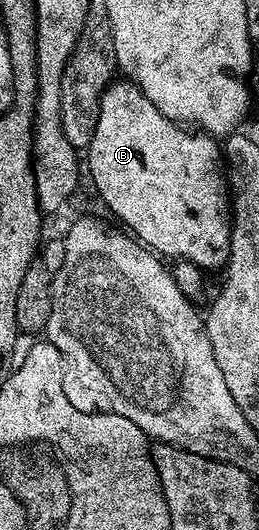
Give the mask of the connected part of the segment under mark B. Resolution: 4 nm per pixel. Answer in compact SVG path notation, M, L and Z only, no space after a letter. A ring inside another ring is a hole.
M113 81L104 90L98 129L94 129L94 141L86 148L86 171L92 174L92 183L101 201L143 246L157 256L169 255L172 261L188 260L208 273L219 267L221 270L228 262L232 244L230 188L226 182L221 144L199 129L189 129L158 113L135 82L123 82Z

